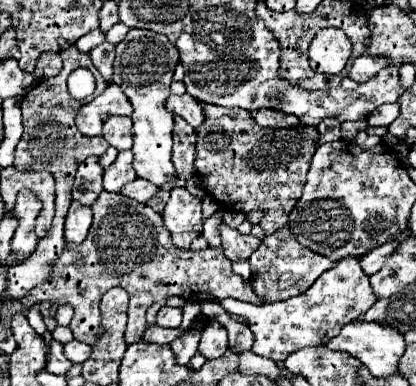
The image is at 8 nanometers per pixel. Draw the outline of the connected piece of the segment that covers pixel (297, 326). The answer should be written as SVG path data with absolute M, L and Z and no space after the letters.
M348 255L336 261L332 269L324 271L324 275L320 275L318 281L306 293L290 297L286 301L264 303L264 305L252 305L232 299L232 315L244 317L244 321L248 321L256 339L252 347L256 355L268 357L272 361L284 361L288 353L296 349L326 345L328 339L336 337L336 333L340 333L344 325L364 315L374 305L374 301L376 295L372 293L368 275L362 271L360 259Z

